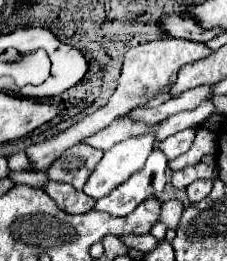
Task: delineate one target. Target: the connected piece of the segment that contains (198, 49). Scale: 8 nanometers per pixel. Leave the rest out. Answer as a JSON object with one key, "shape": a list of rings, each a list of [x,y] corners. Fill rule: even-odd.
{"shape":[[[165,37],[165,39],[159,39],[159,41],[151,41],[151,43],[145,43],[145,45],[129,49],[125,53],[125,61],[123,61],[123,69],[121,69],[121,77],[119,77],[117,89],[111,95],[107,105],[103,105],[95,113],[83,117],[79,123],[71,125],[63,133],[51,137],[51,139],[45,139],[45,141],[41,141],[37,145],[31,145],[27,149],[27,155],[33,161],[35,171],[47,171],[49,165],[55,159],[59,159],[69,147],[73,147],[77,143],[83,143],[87,137],[91,137],[91,135],[99,133],[101,129],[109,127],[113,123],[113,119],[117,119],[121,115],[127,115],[129,111],[149,103],[157,93],[169,91],[171,85],[177,79],[179,69],[183,65],[199,61],[199,59],[205,59],[207,55],[211,55],[211,49],[205,43],[195,43],[195,41],[187,41],[187,39],[175,39],[175,37]]]}

